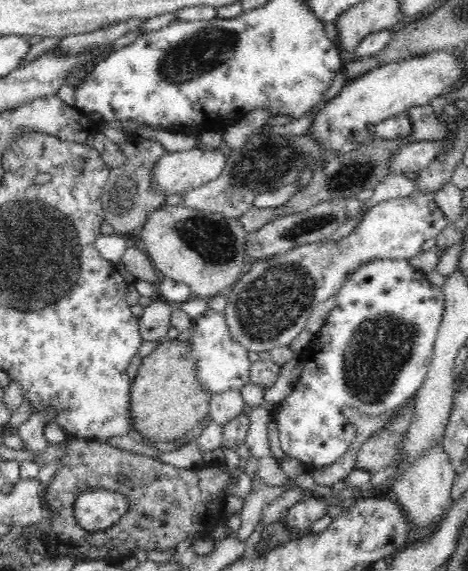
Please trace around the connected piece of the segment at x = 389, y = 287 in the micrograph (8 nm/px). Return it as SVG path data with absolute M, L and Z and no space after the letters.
M388 259L375 260L371 263L364 264L358 271L352 272L347 277L347 281L343 287L339 289L336 295L336 307L330 311L328 318L319 331L318 338L312 343L308 349L301 351L299 356L302 374L297 383L295 383L292 391L277 404L274 409L274 421L277 423L279 431L279 440L281 449L288 455L301 461L308 470L315 470L326 467L337 462L353 444L354 428L351 423L344 417L343 409L350 407L356 408L362 414L378 415L388 410L394 410L402 406L407 400L410 400L422 387L423 381L426 380L431 362L434 358L434 341L438 335L438 329L442 321L442 314L445 313L445 296L441 287L435 287L429 280L427 273L420 271L410 265L410 261L406 259Z

